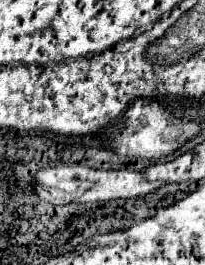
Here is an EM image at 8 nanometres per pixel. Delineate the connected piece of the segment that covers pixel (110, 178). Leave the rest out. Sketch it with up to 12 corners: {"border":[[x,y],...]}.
{"border":[[41,168],[33,188],[51,204],[149,194],[139,172]]}

